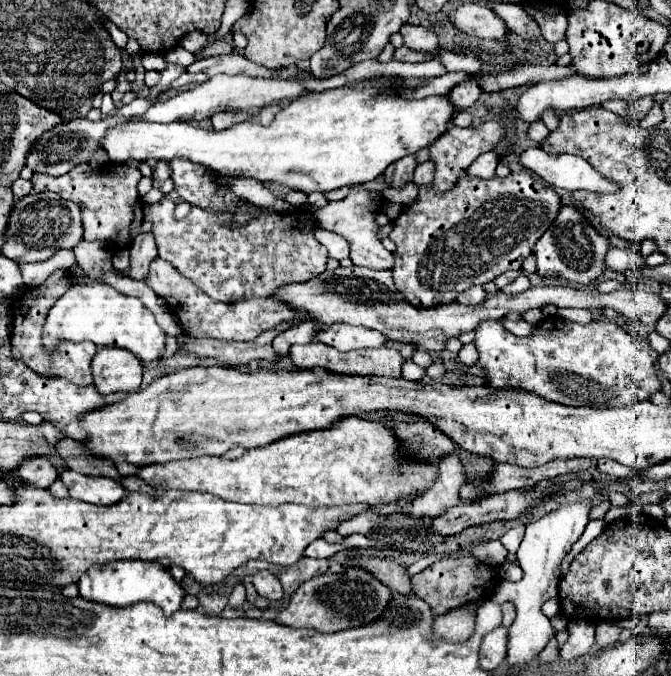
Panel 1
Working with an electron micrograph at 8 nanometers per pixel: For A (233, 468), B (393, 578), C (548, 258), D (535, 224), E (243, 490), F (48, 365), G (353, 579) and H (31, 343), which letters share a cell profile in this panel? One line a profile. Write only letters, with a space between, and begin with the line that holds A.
A E
B
C
D
F H
G

